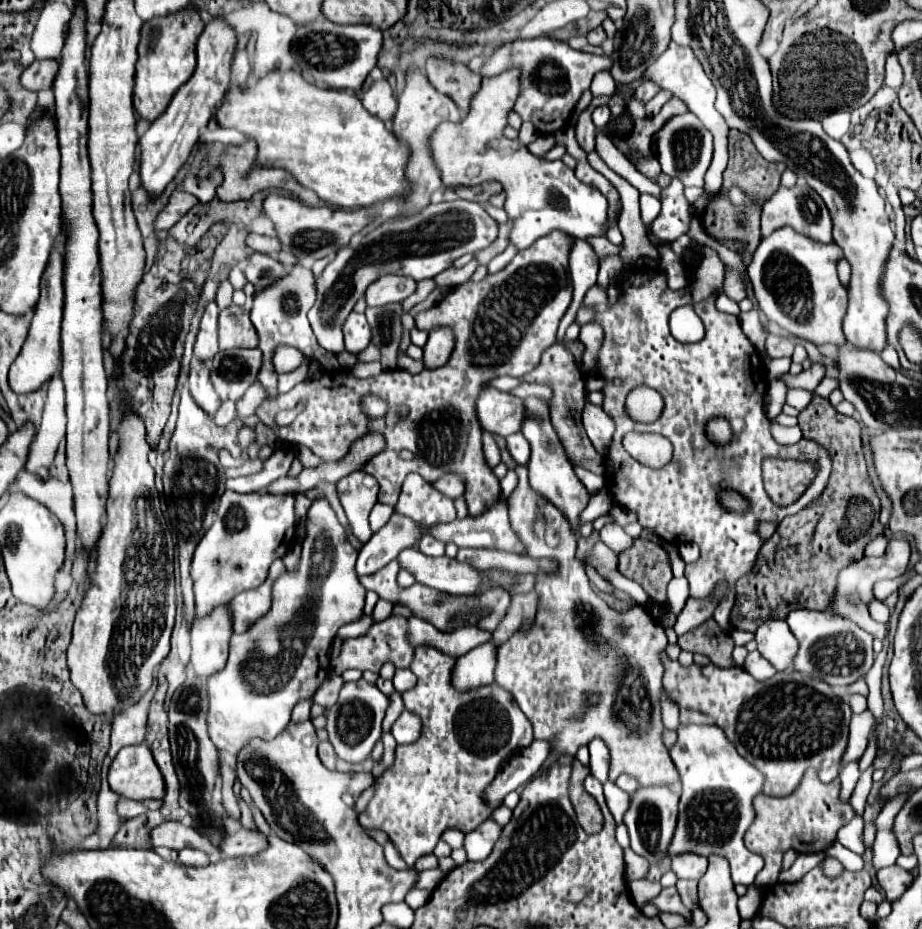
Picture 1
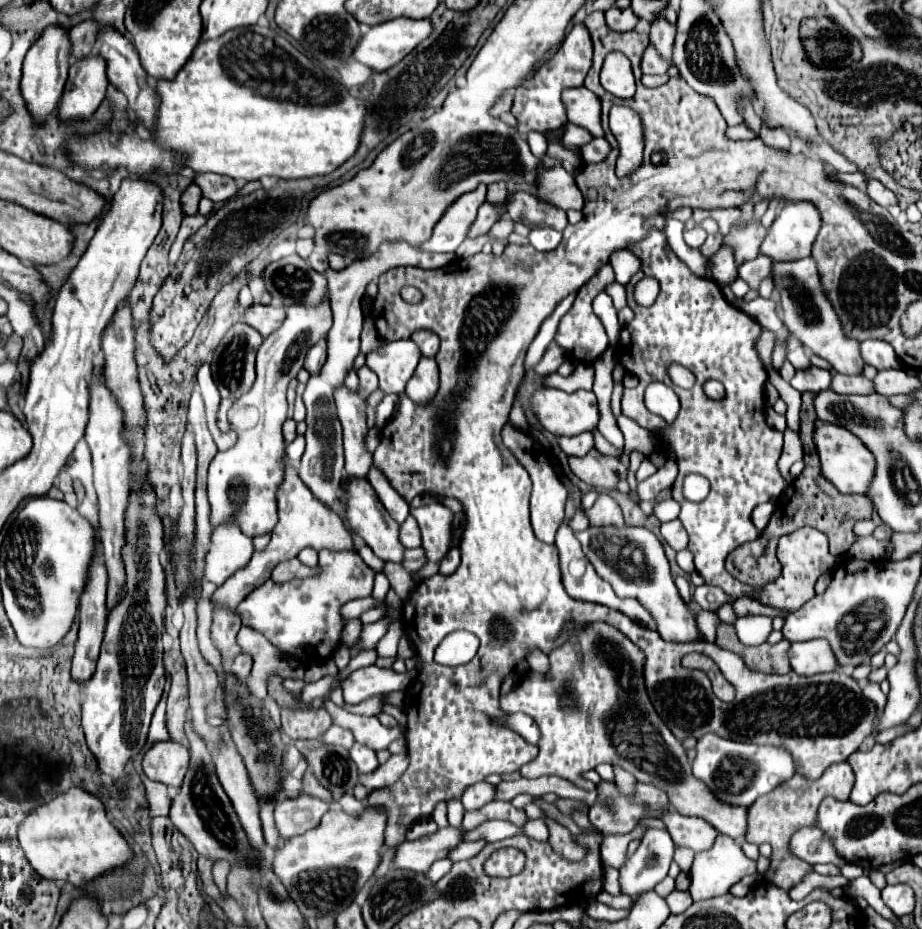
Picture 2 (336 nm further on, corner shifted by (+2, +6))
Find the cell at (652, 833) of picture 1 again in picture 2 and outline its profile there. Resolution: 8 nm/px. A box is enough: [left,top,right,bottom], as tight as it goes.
[620,828,676,896]

